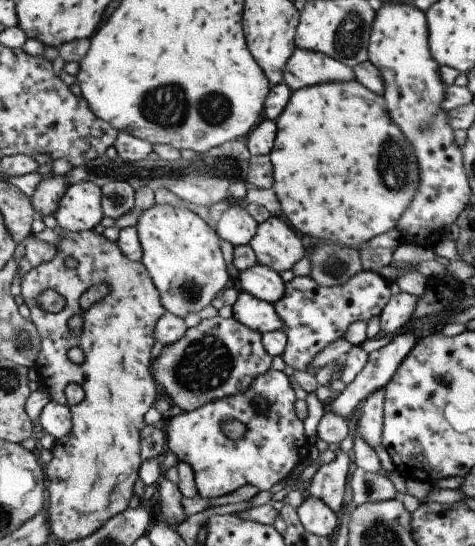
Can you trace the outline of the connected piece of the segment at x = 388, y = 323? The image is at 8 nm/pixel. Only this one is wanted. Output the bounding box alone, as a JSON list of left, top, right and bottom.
[380,290,418,334]

